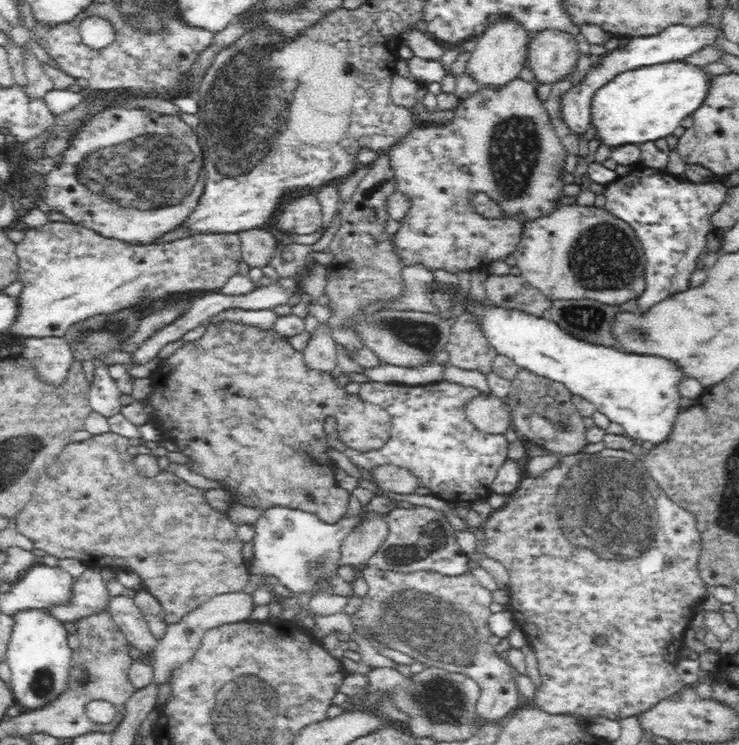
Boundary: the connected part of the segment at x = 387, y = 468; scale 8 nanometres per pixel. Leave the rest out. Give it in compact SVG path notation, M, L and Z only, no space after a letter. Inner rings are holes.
M391 464L378 465L369 470L378 490L394 494L412 494L420 487L419 481L407 470Z

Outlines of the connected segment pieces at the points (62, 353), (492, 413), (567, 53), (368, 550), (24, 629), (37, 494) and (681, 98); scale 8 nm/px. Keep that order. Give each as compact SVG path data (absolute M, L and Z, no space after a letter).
M64 337L26 338L23 345L21 356L32 361L38 375L48 383L62 384L73 369L72 347Z
M480 394L465 406L467 419L480 432L503 436L512 427L511 412L500 398Z
M546 27L546 30L537 32L532 38L527 48L528 67L534 73L537 84L553 84L565 79L570 75L579 61L579 47L575 36L570 32L562 30L553 30L552 27Z
M369 516L369 518L358 529L355 529L343 541L342 547L340 548L341 556L338 562L338 567L342 564L344 566L351 566L358 570L379 550L383 542L386 540L388 533L389 528L384 520L384 516Z
M42 608L24 610L12 616L16 618L16 626L10 638L7 653L7 664L11 671L9 688L12 691L14 701L27 711L40 710L54 700L69 687L69 676L72 673L74 652L68 647L68 632L62 622L48 616Z
M112 431L92 435L84 441L70 442L62 450L62 454L58 455L58 460L54 462L54 466L50 466L50 470L47 470L48 474L42 475L42 478L38 480L38 486L34 488L34 496L30 498L30 502L26 503L25 510L22 510L22 513L18 514L18 519L13 521L13 527L18 533L30 539L34 543L34 548L38 550L42 549L48 555L52 555L58 559L78 559L86 562L86 564L90 564L90 566L95 566L103 570L106 570L106 564L130 566L132 572L135 572L140 581L142 581L142 589L154 596L160 603L160 606L163 608L163 621L167 626L178 624L186 614L190 614L192 610L202 606L202 604L206 604L210 598L214 598L216 595L242 592L248 584L250 585L250 578L253 578L253 576L252 572L250 572L249 560L242 556L242 548L244 548L245 543L238 537L238 526L234 522L230 522L230 518L226 514L227 512L214 510L206 502L206 489L191 486L186 480L182 480L182 478L178 479L176 474L172 474L172 472L167 472L166 470L152 478L143 478L142 474L139 474L136 468L136 463L134 462L135 456L128 454L128 445L128 439L125 436Z
M684 62L655 65L644 69L635 69L618 74L611 82L600 87L592 98L590 111L592 112L592 128L594 128L594 140L600 142L600 146L606 146L610 150L630 144L640 145L644 142L652 142L658 138L671 135L678 128L682 119L692 116L706 98L710 77L700 67L692 67Z

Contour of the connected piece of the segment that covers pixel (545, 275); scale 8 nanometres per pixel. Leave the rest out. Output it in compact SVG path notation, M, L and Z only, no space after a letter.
M563 205L546 215L525 220L514 256L521 276L532 286L554 300L594 300L608 306L618 306L638 298L646 288L646 255L636 231L610 211L598 206Z

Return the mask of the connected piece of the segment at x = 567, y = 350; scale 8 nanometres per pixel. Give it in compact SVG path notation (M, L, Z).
M453 288L452 310L469 314L497 355L508 357L521 369L559 382L570 392L594 403L596 410L621 424L624 434L636 440L664 444L677 420L680 398L676 385L682 380L679 368L665 358L640 356L618 351L612 346L590 344L563 330L546 315L538 317L518 309L494 305L472 297L468 289Z

